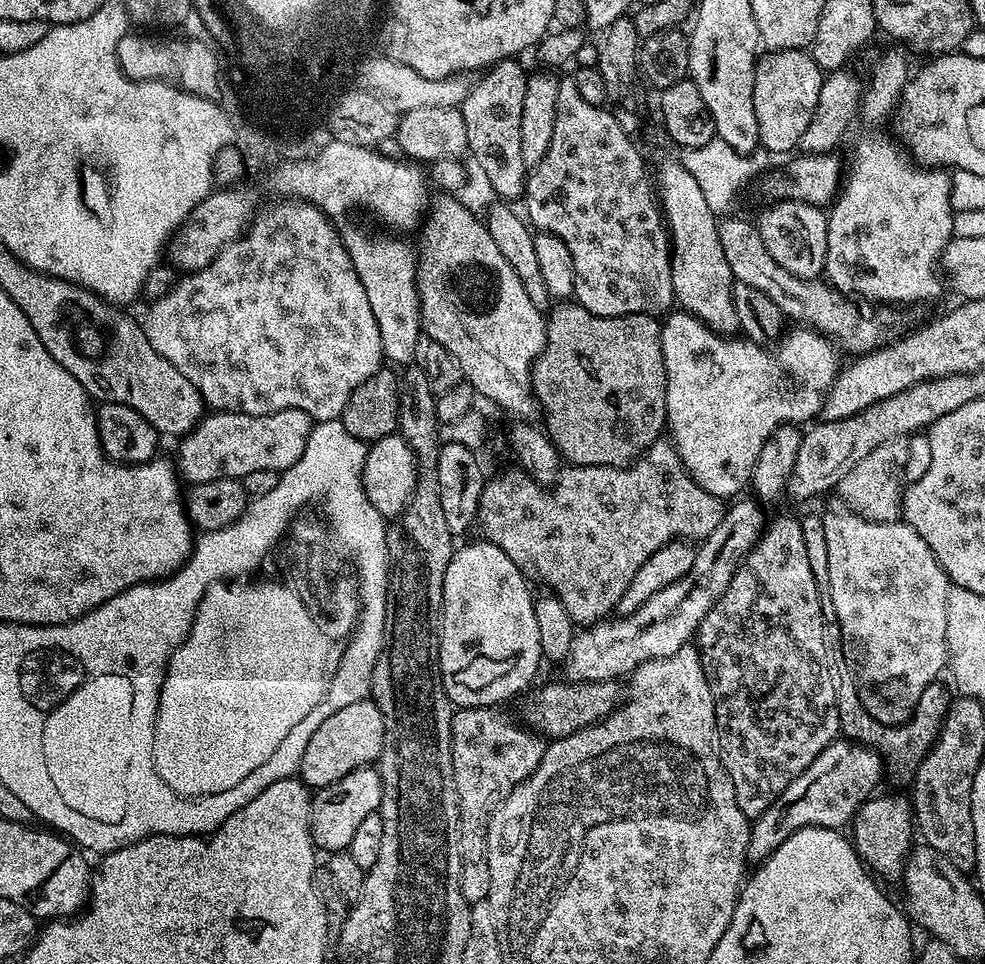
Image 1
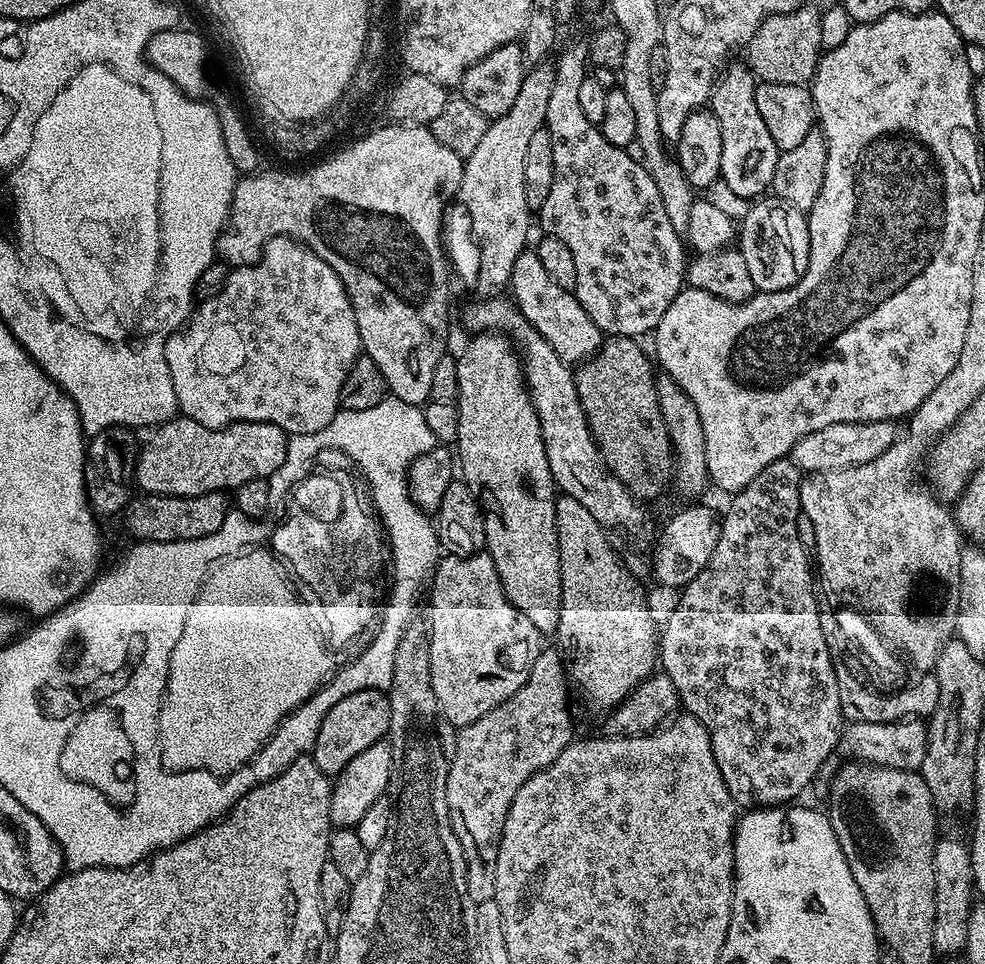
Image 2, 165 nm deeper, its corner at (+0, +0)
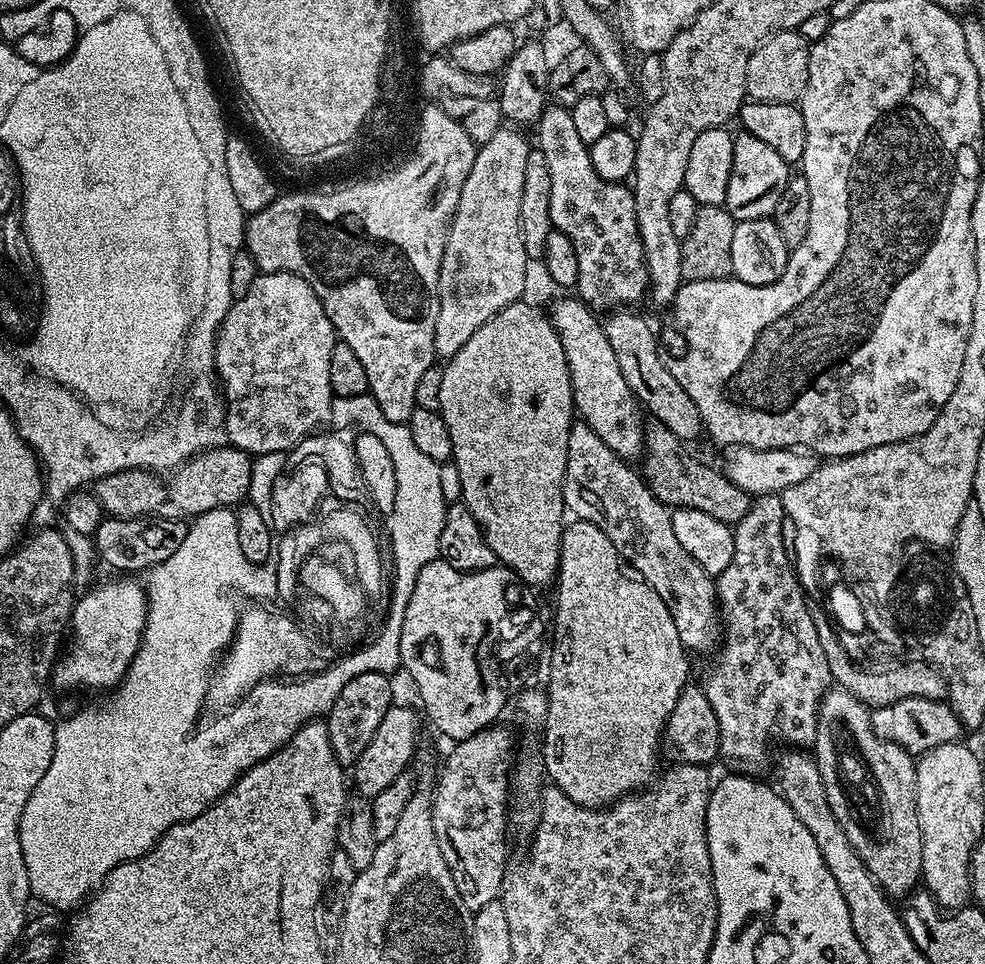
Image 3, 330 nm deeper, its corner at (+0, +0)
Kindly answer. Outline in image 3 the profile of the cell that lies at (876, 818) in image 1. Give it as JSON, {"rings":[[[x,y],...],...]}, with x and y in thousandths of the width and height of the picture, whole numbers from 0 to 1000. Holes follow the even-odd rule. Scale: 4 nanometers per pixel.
{"rings":[[[845,712],[832,726],[826,787],[835,803],[843,840],[847,840],[847,849],[851,849],[855,861],[859,861],[859,869],[863,878],[867,878],[871,890],[875,890],[879,902],[883,902],[903,930],[921,930],[936,913],[936,861],[932,857],[930,839],[930,788],[927,781],[892,763],[885,752],[881,731],[867,724],[867,720],[858,714]]]}

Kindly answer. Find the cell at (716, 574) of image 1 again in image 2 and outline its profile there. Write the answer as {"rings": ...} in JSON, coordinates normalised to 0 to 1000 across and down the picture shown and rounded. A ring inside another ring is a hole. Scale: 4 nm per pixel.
{"rings":[[[549,674],[542,687],[542,691],[538,695],[538,699],[534,703],[534,707],[526,717],[518,720],[518,724],[514,724],[514,728],[502,732],[502,737],[489,741],[489,745],[485,745],[485,749],[477,749],[472,755],[466,756],[463,760],[463,781],[459,783],[459,794],[455,800],[453,832],[455,833],[455,843],[457,844],[459,860],[471,883],[471,895],[475,898],[475,926],[484,939],[501,933],[504,923],[504,887],[506,886],[506,878],[508,877],[508,861],[516,843],[516,830],[514,829],[514,822],[512,826],[512,812],[515,809],[521,809],[521,814],[527,815],[532,813],[543,801],[548,800],[548,798],[554,795],[558,795],[558,790],[562,790],[562,786],[566,786],[566,782],[571,782],[571,778],[576,772],[582,771],[581,743],[577,740],[577,714],[579,718],[579,706],[575,700],[575,689],[571,684],[570,677],[564,674],[561,674],[561,676]]]}

